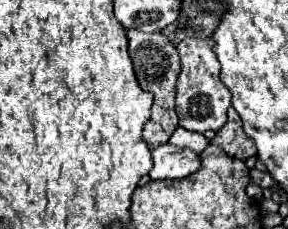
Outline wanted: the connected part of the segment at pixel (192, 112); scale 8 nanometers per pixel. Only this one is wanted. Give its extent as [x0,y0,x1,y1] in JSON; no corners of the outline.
[176,38,230,132]

